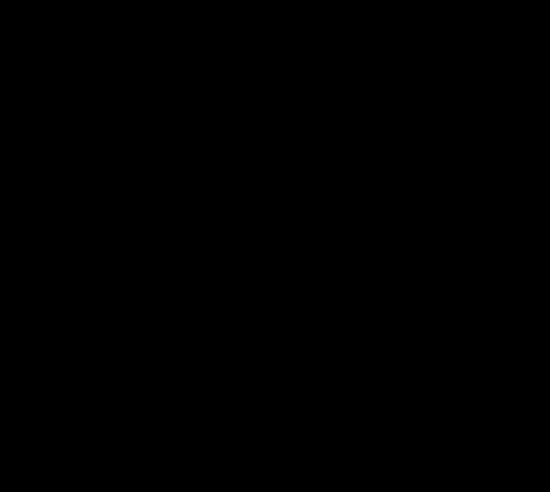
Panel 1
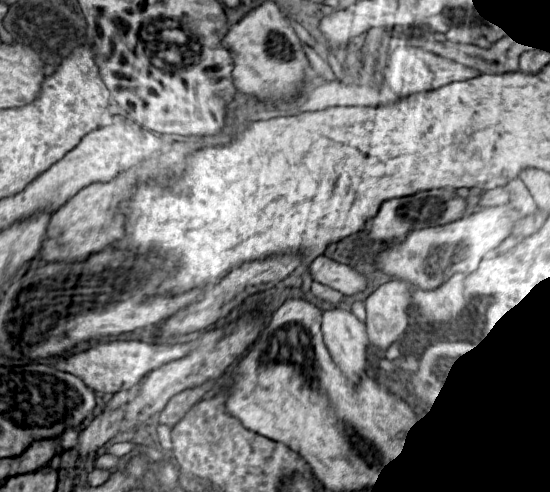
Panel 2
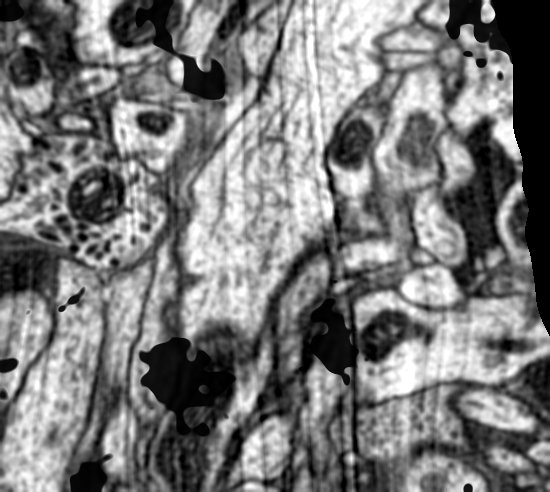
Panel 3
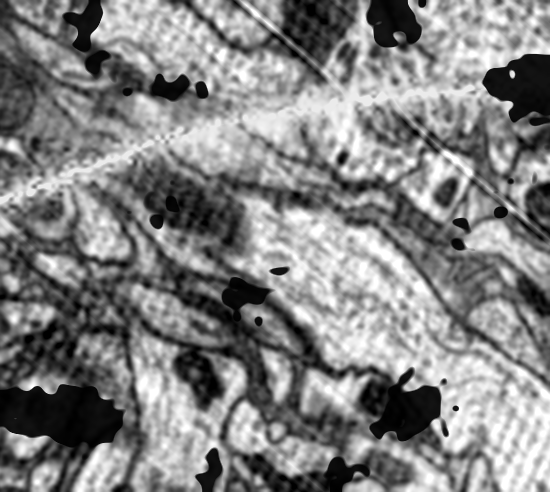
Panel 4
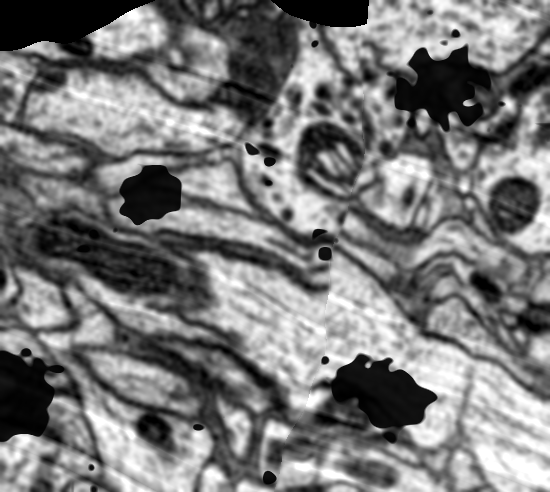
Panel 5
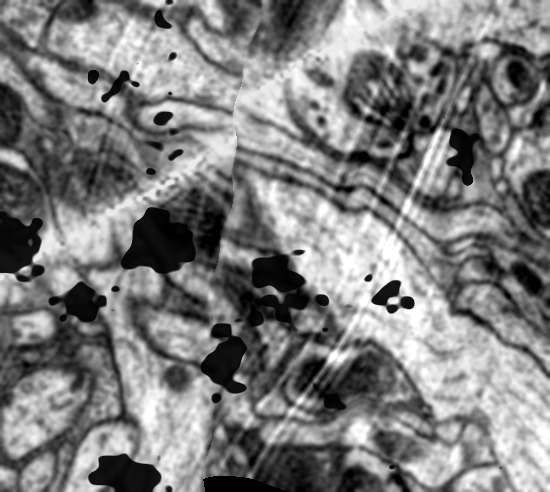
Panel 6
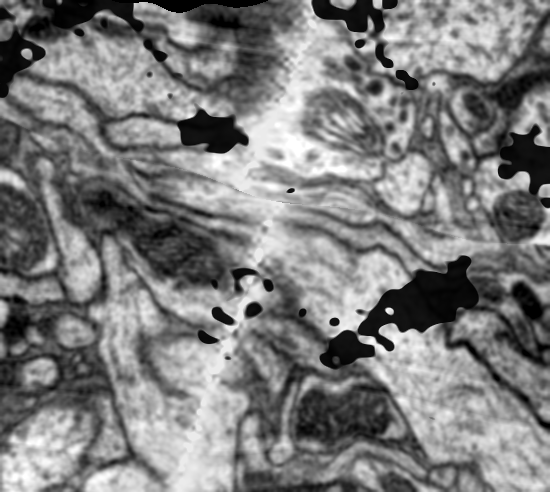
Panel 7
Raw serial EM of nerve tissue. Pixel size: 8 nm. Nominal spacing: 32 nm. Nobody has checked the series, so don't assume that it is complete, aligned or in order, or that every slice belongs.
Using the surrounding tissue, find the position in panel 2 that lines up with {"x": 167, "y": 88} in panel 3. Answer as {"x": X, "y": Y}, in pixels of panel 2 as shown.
{"x": 311, "y": 29}

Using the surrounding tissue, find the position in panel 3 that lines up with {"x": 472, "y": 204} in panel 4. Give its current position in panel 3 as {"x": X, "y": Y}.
{"x": 157, "y": 95}

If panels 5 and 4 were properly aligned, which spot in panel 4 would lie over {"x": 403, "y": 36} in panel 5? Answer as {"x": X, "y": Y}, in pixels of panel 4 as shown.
{"x": 450, "y": 45}

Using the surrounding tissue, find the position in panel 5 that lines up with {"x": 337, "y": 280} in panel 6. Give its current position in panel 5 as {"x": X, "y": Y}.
{"x": 296, "y": 358}

